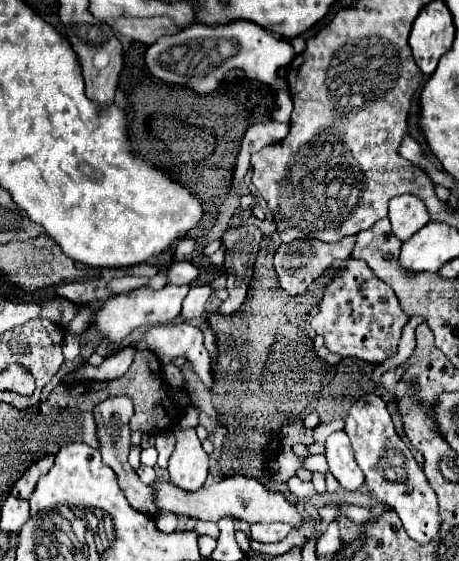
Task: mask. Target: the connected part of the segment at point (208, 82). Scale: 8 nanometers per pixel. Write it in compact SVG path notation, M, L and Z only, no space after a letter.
M234 21L222 27L206 27L194 23L178 35L162 37L146 49L144 65L152 77L168 85L184 85L198 95L210 95L218 89L224 73L228 70L242 69L248 79L270 83L266 81L266 77L272 77L292 59L294 51L288 41L276 39L270 31L262 29L252 21Z

